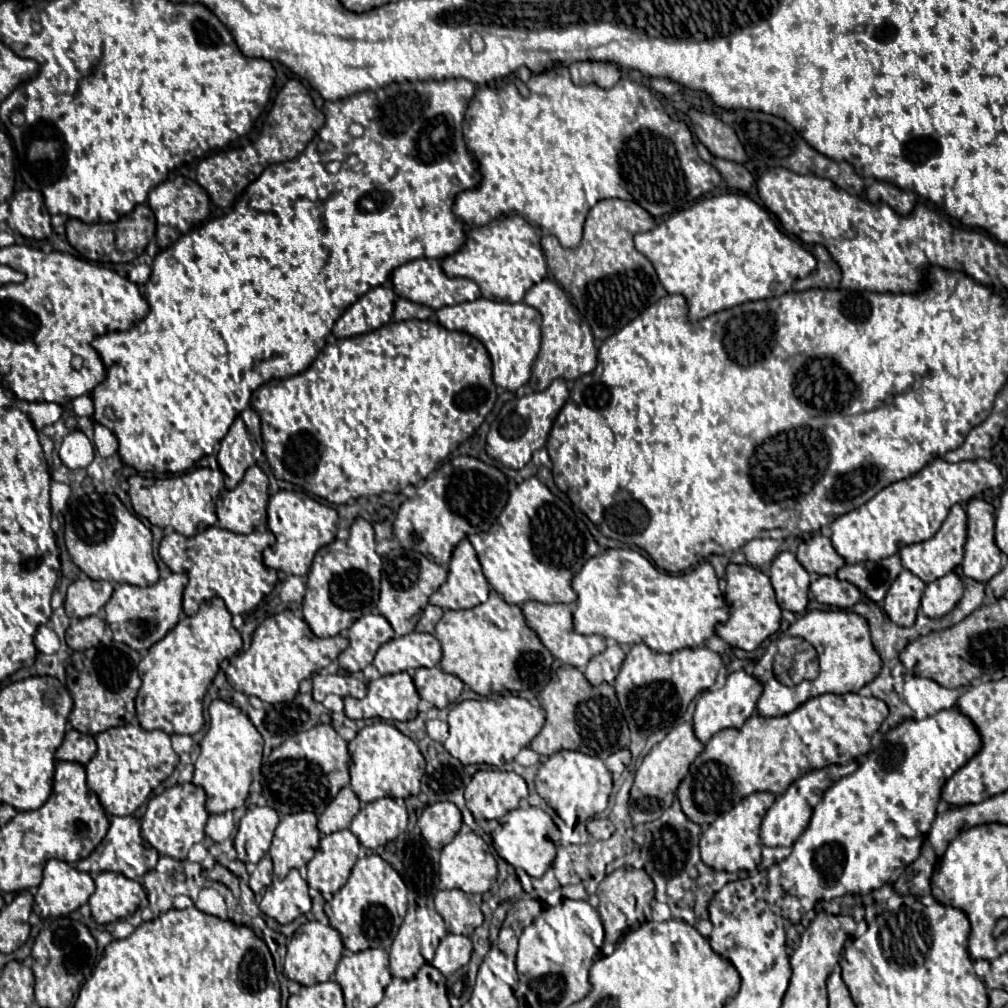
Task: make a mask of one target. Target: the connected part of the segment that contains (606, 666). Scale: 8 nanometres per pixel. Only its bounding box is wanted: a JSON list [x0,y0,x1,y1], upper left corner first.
[584,644,624,686]

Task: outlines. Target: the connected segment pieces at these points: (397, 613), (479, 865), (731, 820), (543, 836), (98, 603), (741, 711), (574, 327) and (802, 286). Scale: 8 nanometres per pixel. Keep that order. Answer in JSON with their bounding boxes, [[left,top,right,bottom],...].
[[378,546,448,636],[440,832,497,894],[700,792,776,872],[492,808,556,878],[64,580,114,618],[694,670,762,742],[524,278,598,390],[793,246,840,292]]

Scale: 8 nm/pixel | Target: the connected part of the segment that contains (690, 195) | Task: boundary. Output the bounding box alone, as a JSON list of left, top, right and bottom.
[454,66,722,248]

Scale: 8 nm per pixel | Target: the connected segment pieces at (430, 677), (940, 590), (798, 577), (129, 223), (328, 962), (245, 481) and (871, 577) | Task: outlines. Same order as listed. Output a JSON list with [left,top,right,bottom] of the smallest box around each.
[[414,668,464,708],[922,572,964,618],[770,552,810,614],[66,206,156,264],[284,920,344,986],[216,466,268,534],[836,554,902,602]]

